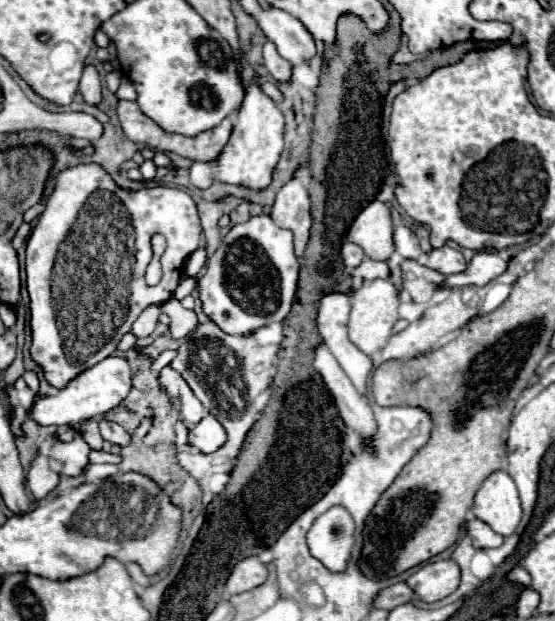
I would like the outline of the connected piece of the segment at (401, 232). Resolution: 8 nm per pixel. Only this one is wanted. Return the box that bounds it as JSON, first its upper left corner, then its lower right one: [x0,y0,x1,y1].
[394,224,422,260]

